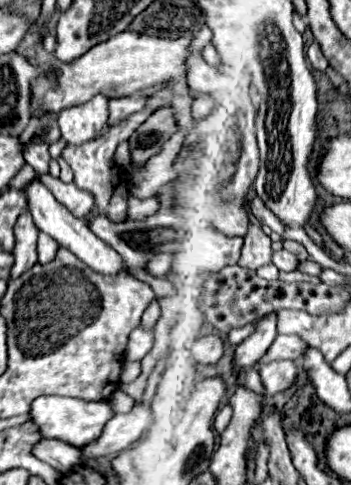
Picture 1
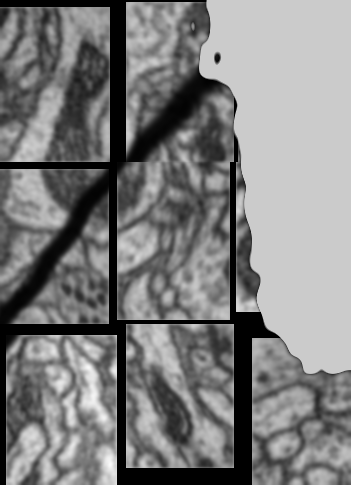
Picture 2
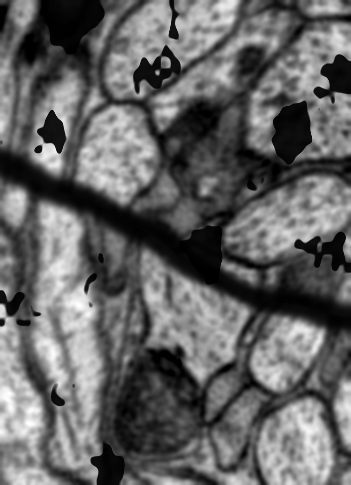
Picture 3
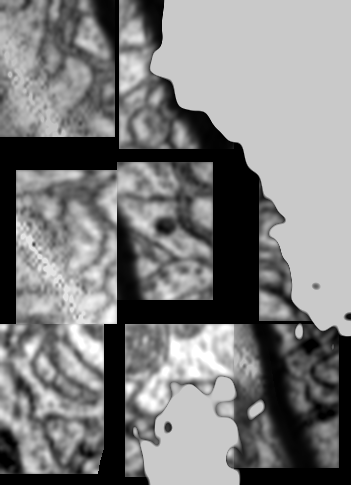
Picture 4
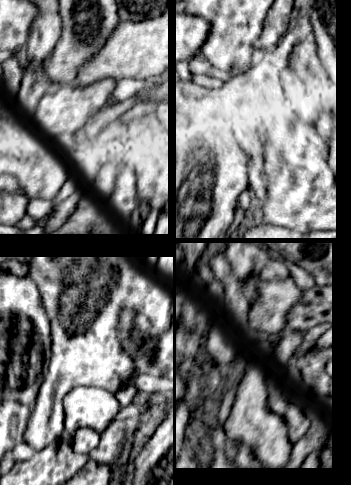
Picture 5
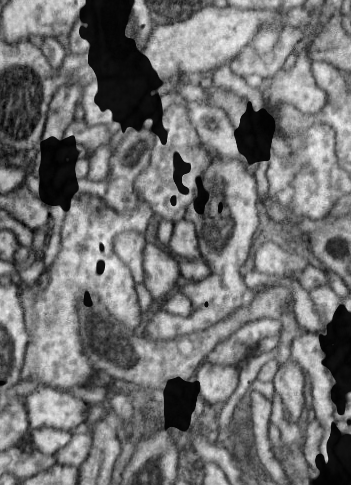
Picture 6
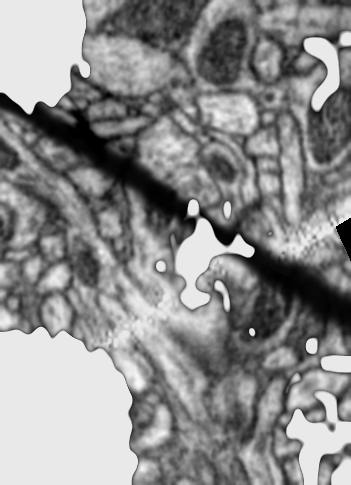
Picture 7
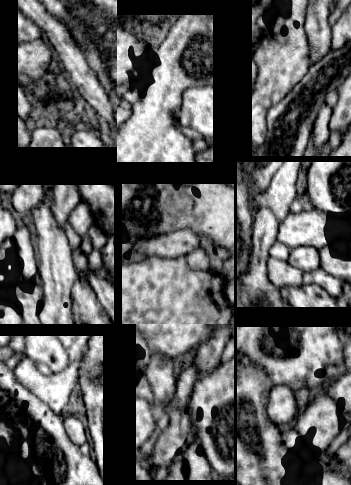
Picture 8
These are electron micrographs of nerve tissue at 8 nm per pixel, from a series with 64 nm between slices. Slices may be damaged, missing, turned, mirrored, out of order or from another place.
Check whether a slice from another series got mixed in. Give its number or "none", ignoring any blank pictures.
3

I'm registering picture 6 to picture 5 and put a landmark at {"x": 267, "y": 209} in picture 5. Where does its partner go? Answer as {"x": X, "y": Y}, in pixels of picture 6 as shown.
{"x": 283, "y": 204}

